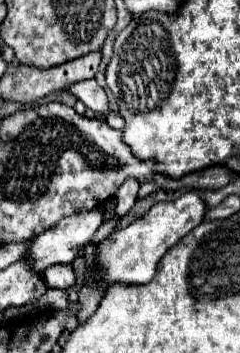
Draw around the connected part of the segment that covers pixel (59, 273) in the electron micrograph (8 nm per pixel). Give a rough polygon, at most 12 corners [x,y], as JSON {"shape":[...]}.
{"shape":[[54,265],[44,271],[48,287],[72,289],[78,275],[72,265]]}

